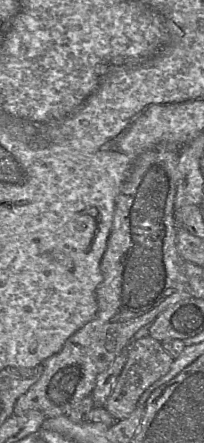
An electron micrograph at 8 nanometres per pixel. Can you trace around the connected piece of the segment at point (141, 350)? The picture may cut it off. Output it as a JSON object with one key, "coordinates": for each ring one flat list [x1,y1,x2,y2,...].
{"coordinates":[[144,336,130,342,126,363,104,408,116,421,127,418,138,406,139,398,145,390,169,372,173,361,172,357,164,350,162,343,151,336]]}

